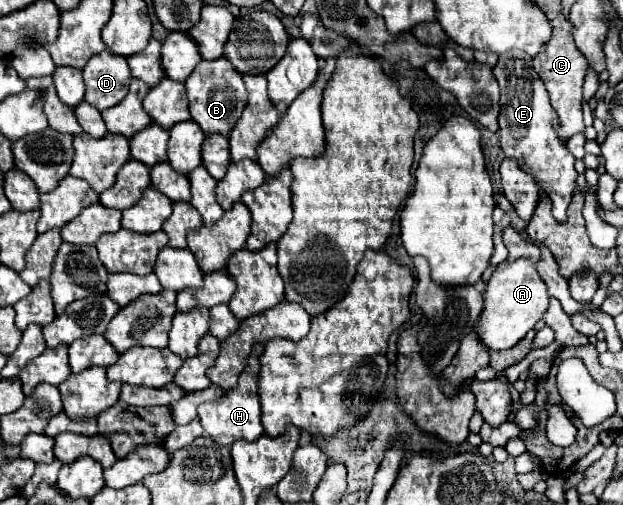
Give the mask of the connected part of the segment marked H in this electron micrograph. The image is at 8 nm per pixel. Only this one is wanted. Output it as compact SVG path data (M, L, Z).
M254 346L250 354L250 362L240 374L240 382L236 390L228 390L220 402L206 402L198 406L198 418L202 428L212 436L212 440L220 446L232 446L236 440L258 440L264 430L260 424L260 398L258 398L258 376L260 376L260 356L264 352L264 346Z

